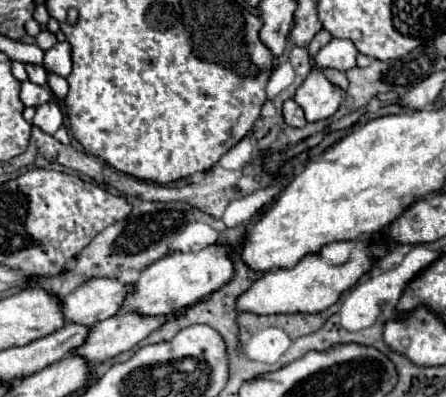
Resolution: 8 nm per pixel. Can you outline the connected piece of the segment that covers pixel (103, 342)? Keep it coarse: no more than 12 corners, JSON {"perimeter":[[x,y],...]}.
{"perimeter":[[170,317],[96,323],[74,353],[100,363],[132,349]]}

